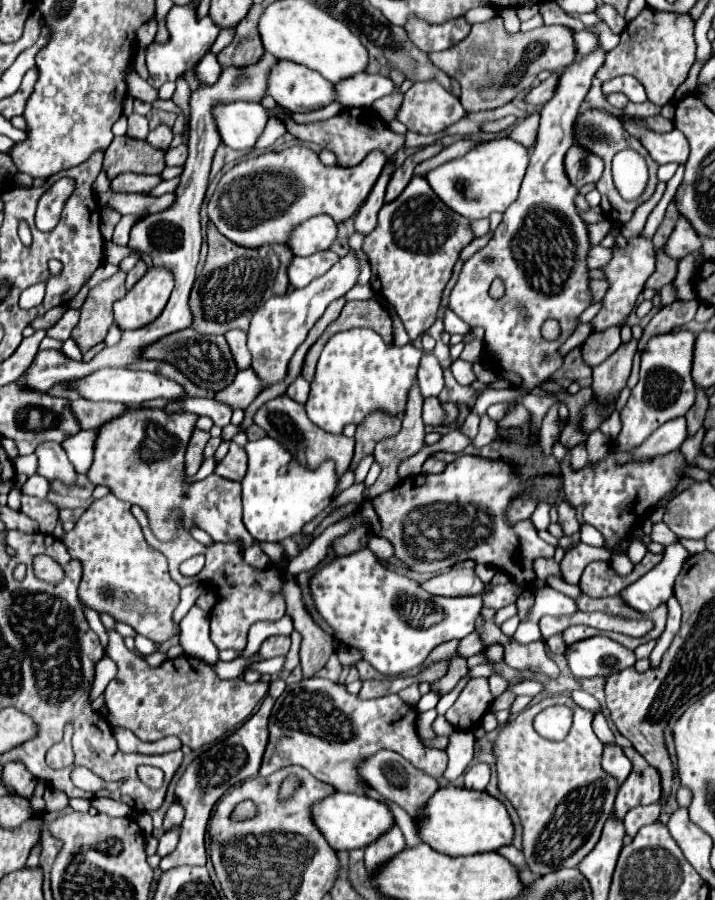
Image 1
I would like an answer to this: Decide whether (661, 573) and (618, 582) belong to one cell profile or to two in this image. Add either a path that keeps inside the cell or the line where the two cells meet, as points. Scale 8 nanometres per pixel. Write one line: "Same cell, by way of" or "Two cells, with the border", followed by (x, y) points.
Two cells, with the border (619, 595), (619, 593), (626, 586), (629, 586), (632, 582), (635, 582), (638, 578), (641, 578), (646, 572), (649, 571)

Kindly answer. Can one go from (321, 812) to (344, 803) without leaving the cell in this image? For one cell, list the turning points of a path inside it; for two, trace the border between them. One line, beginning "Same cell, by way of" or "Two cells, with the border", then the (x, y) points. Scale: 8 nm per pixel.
Same cell, by way of (335, 812)

